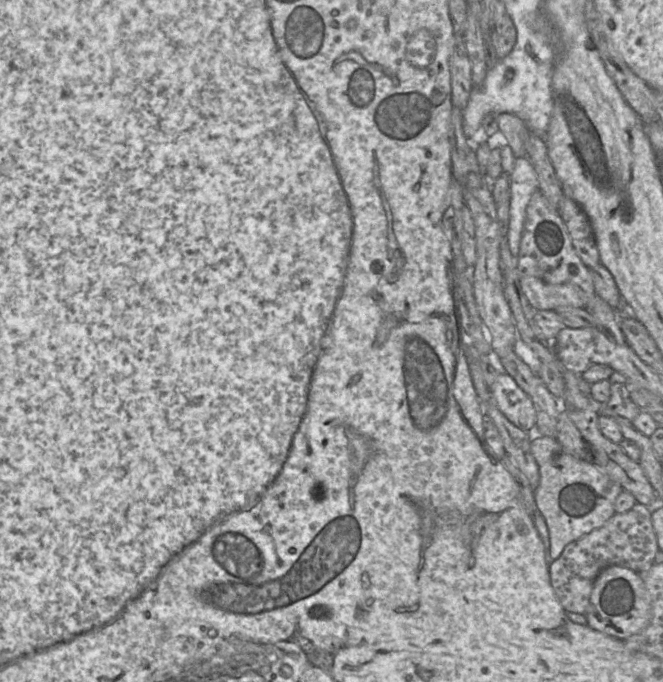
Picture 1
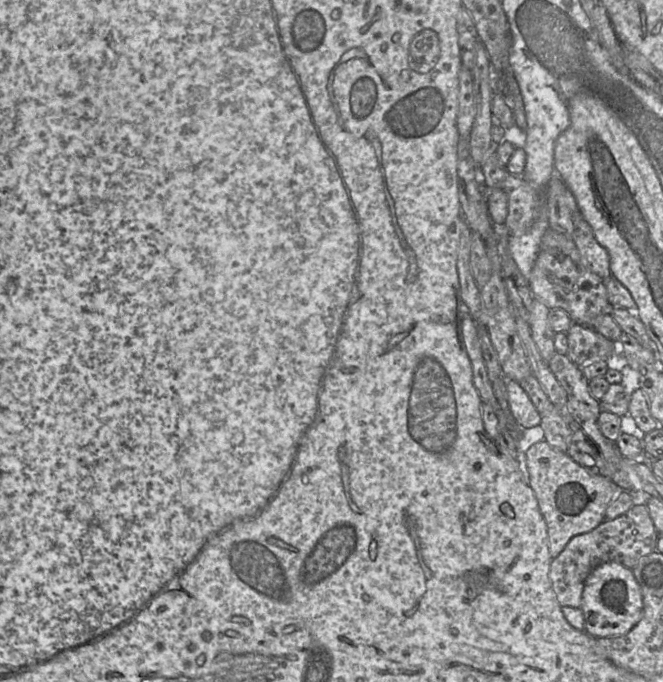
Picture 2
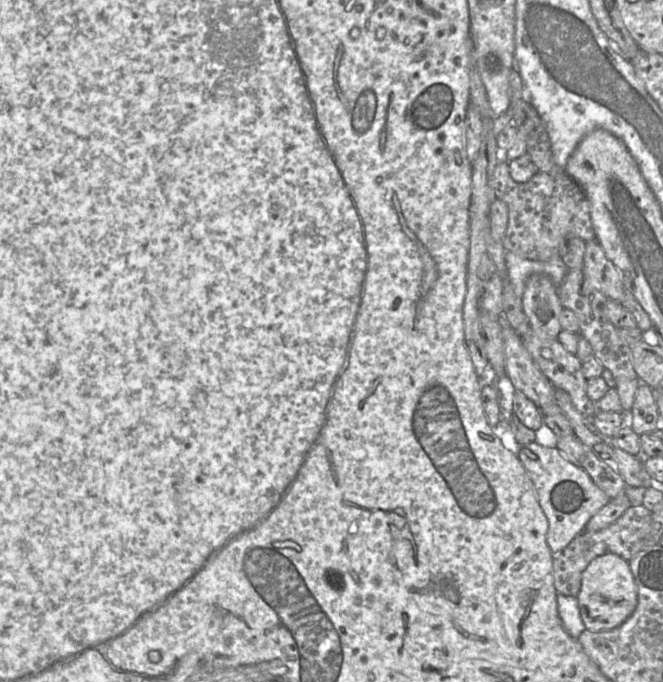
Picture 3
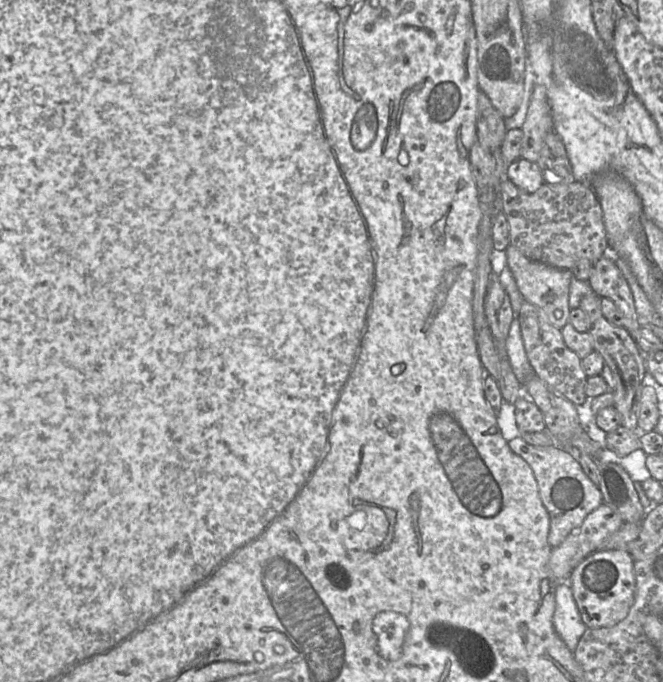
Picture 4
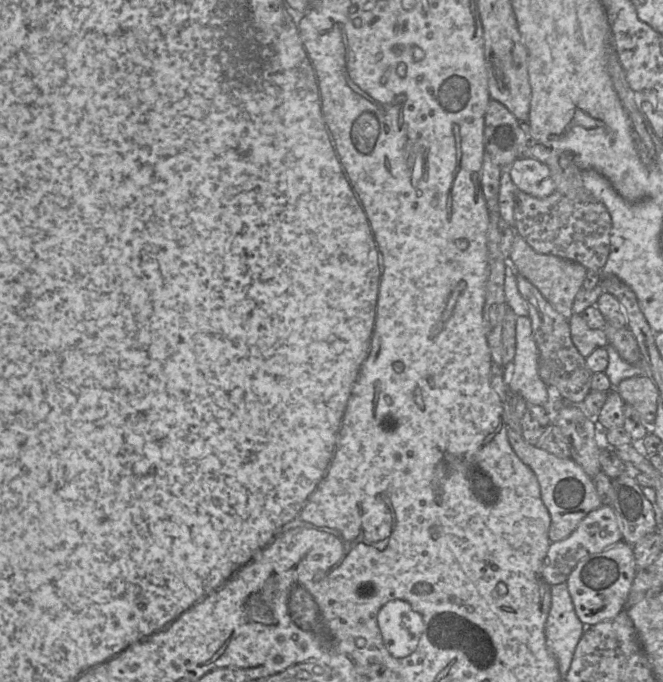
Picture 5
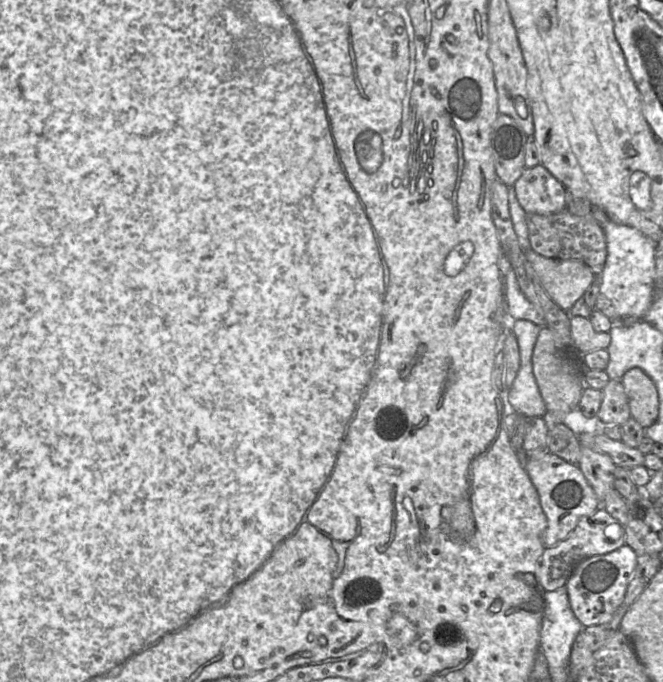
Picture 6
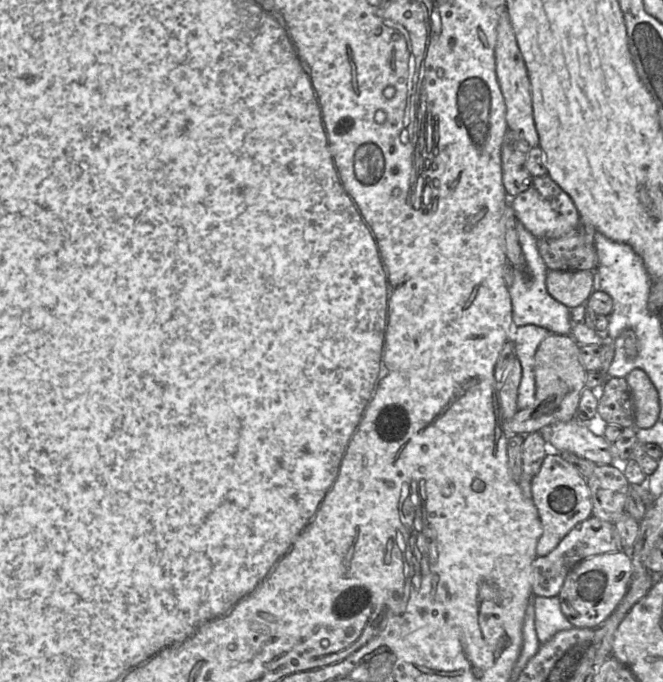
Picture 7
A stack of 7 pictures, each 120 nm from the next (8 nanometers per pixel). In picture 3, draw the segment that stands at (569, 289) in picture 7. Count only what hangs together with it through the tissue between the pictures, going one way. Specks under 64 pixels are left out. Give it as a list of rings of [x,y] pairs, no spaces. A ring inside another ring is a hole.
[[[544,274],[530,276],[521,300],[530,327],[542,337],[558,339],[563,330],[559,318],[564,308],[552,280]]]

